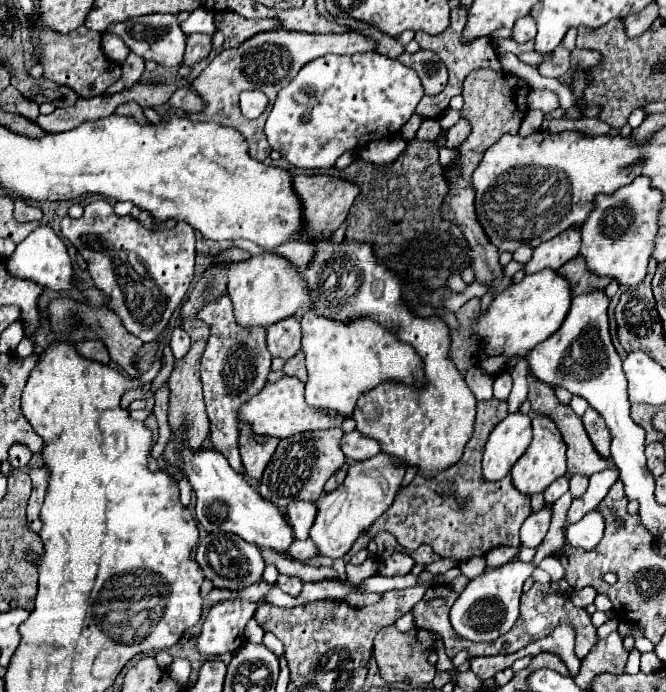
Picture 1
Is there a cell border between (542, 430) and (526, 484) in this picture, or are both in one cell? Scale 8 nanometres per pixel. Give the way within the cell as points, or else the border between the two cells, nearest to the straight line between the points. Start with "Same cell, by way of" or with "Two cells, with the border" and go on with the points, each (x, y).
Same cell, by way of (538, 468), (524, 478)

